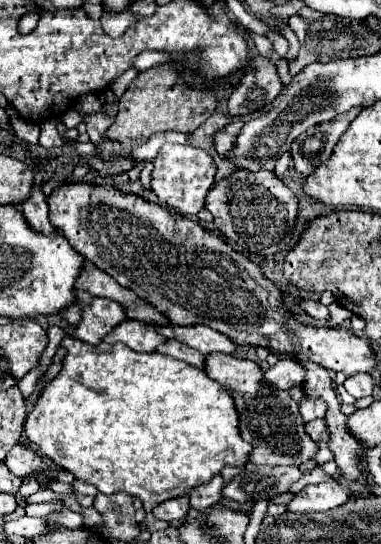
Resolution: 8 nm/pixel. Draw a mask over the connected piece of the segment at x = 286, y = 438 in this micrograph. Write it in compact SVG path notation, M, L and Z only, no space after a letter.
M210 353L210 357L206 357L206 375L230 389L240 413L242 439L254 447L250 453L250 461L254 465L302 465L316 455L318 445L304 433L298 403L288 391L264 385L262 369L254 361L224 353Z

